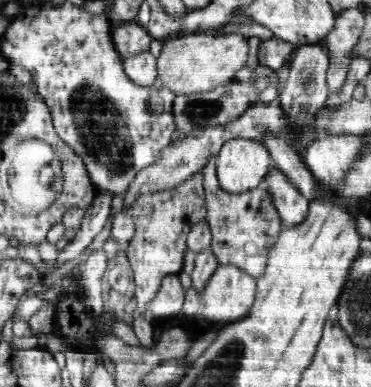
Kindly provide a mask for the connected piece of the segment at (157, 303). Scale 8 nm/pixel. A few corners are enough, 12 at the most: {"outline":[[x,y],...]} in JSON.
{"outline":[[166,274],[149,316],[181,312],[185,291],[179,275]]}

